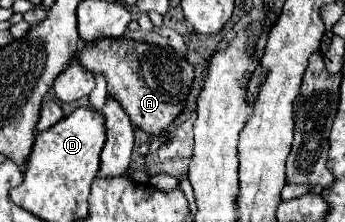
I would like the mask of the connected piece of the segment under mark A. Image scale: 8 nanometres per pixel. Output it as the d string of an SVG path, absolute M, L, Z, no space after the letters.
M111 39L97 41L93 45L85 45L81 53L77 53L79 63L93 71L103 73L107 79L107 91L123 105L131 123L151 135L163 135L171 121L181 113L191 81L195 77L193 67L177 53L171 53L159 45L151 45L135 39Z

